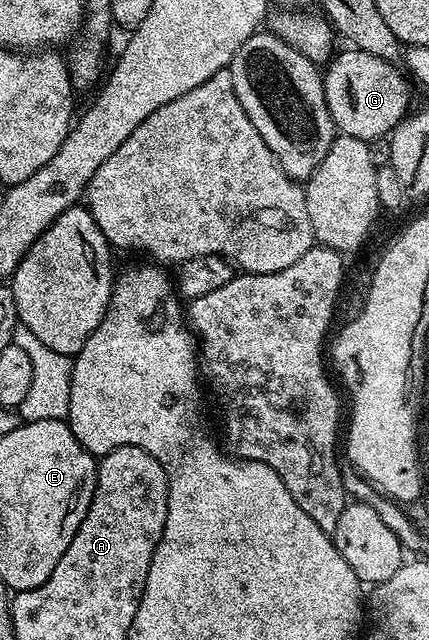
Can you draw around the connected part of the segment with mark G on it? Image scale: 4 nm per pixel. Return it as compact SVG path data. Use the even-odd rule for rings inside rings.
M345 47L328 62L323 73L325 102L334 126L344 136L360 141L374 141L377 137L388 137L393 128L410 112L409 83L398 66L391 61L379 59L362 49Z

